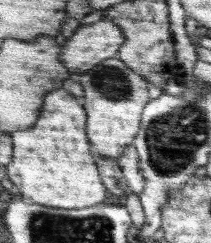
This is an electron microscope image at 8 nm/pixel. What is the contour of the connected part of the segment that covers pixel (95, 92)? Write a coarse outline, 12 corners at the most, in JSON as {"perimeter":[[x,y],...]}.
{"perimeter":[[117,57],[73,78],[95,153],[140,132],[145,81]]}

